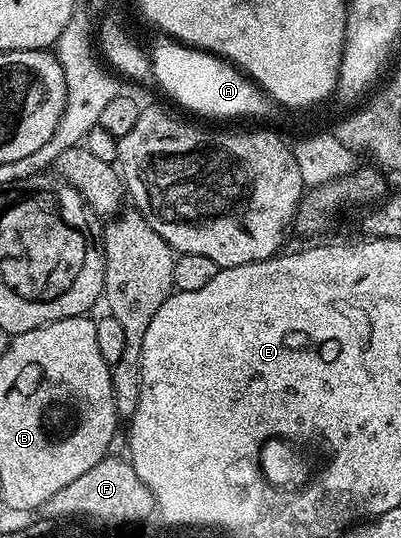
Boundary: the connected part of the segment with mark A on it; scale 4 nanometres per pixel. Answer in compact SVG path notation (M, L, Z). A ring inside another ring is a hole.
M172 38L172 40L174 40L174 46L152 46L152 61L154 65L154 79L157 86L162 87L176 103L183 104L188 111L199 112L202 116L258 116L261 112L266 112L272 107L271 101L267 97L267 90L262 87L257 77L250 73L250 68L235 59L233 54L228 53L228 51L221 51L219 48L202 48L202 52L198 54L198 50L192 50L190 39Z

